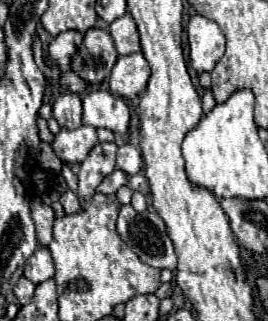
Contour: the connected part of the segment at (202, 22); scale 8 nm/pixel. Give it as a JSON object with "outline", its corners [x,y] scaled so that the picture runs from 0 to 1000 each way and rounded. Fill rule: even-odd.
{"outline":[[[716,50],[694,87],[709,137],[709,193],[716,212],[754,231],[784,224],[806,193],[836,174],[836,106],[799,62],[761,50]]]}

